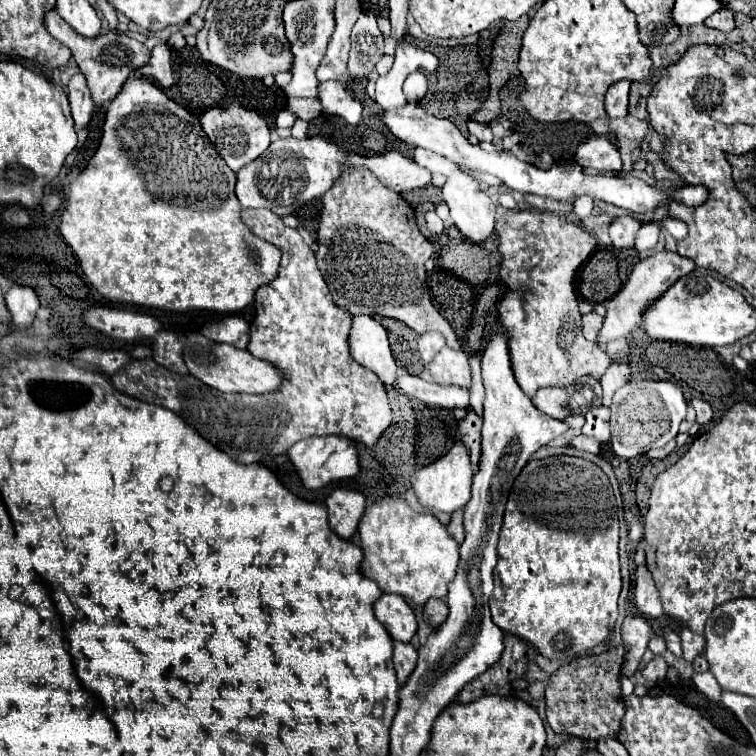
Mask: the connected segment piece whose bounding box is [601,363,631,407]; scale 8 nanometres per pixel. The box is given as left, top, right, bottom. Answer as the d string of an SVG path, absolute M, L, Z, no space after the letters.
M613 363L605 375L601 377L601 385L603 385L603 405L605 407L611 407L611 401L613 401L613 395L619 387L623 387L627 381L629 381L629 365L623 365L623 363Z

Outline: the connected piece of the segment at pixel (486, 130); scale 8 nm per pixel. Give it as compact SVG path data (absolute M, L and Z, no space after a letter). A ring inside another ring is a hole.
M469 120L467 122L467 128L469 131L468 141L472 145L478 145L477 141L485 141L492 142L493 141L493 133L488 124L480 123L475 120ZM474 124L476 127L469 128L469 125Z

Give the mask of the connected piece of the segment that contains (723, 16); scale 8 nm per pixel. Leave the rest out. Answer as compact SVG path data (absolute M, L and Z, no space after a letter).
M721 9L717 13L713 13L709 19L705 19L705 25L719 29L719 31L731 31L735 27L733 23L733 13L729 9Z

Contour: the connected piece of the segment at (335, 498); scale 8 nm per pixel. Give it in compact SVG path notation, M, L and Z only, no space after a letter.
M339 487L325 499L329 511L329 527L341 539L351 539L357 533L359 521L365 513L365 495L355 489Z

